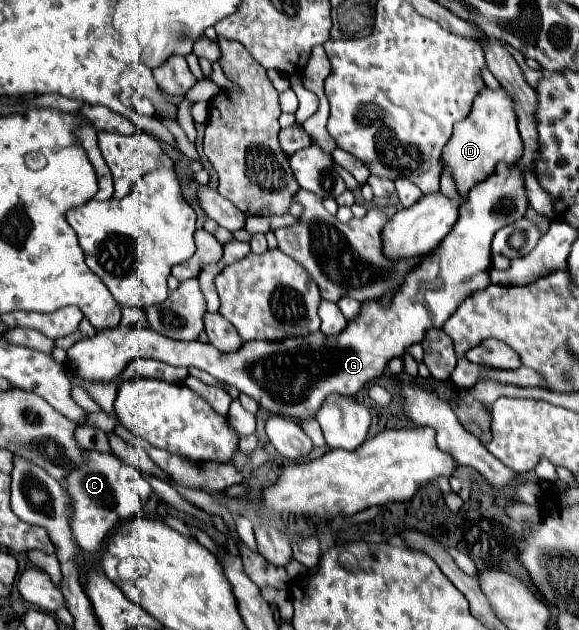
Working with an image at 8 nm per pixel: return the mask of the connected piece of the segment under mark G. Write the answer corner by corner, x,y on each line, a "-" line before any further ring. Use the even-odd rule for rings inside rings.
499,165
497,171
495,171
489,179
485,179
483,183
479,183
477,187
473,187
473,189
469,191
469,195
463,199
463,203
461,203
461,207
459,207
459,219
457,219
457,223
453,225
453,229
449,231
449,235
441,241
441,245
435,247
435,249
431,249
427,255
423,255
421,261
419,261
415,267
411,267
411,271
405,275
405,279
403,279
403,283
401,283
399,287
395,287
393,291
385,293
385,295
383,295
381,299
377,299
377,301
365,301
365,303
361,305
361,315
357,315
357,319
351,319
351,321
347,323
347,327
345,327
339,335
327,337
327,335
323,335
321,331
315,331
313,335
305,335
305,337
297,337
297,339
281,339
281,341
277,341
277,343
253,341
253,343
245,343
245,345
243,345
239,351
235,351
235,353
221,353
221,351
217,351
213,345
203,345
201,341
175,341
175,339
169,339
169,337
165,337
165,335
161,335
161,333
157,333
157,331
153,331
153,329
145,329
145,327
115,327
115,329
103,329
103,331
101,331
99,335
95,335
93,339
81,339
81,341
77,341
77,343
67,351
67,365
69,365
69,369
75,373
75,377
79,377
79,379
83,379
83,381
95,381
95,383
111,383
111,381
119,379
119,377
121,377
121,369
125,369
125,367
129,365
129,361
133,361
133,359
137,359
137,357
157,359
157,361
169,363
169,365
173,365
173,367
197,367
197,369
201,369
201,371
207,371
207,373
213,375
215,379
219,379
219,381
223,381
223,383
227,383
227,385
239,389
241,393
253,397
263,409
273,411
275,415
283,415
283,417
289,417
289,419
309,419
309,417
315,417
315,413
319,411
319,407
323,405
323,401
325,401
329,395
335,395
335,393
337,393
337,395
341,395
341,397
353,397
353,395
355,395
359,389
363,389
369,381
381,377
383,371
385,371
385,367
387,367
387,363
389,363
393,357
401,357
407,347
411,347
413,343
423,341
425,331
429,331
431,327
435,327
435,329
443,327
443,323
445,323
445,321
449,319
449,315
459,307
459,303
465,299
465,295
471,295
473,291
485,289
485,287
489,285
491,239
493,239
493,235
495,235
501,227
505,227
505,225
509,225
509,223
521,219
521,217
525,215
527,205
529,205
529,201
527,201
527,195
525,195
525,185
523,185
523,177
521,177
521,169
519,169
517,165
515,165
515,167

